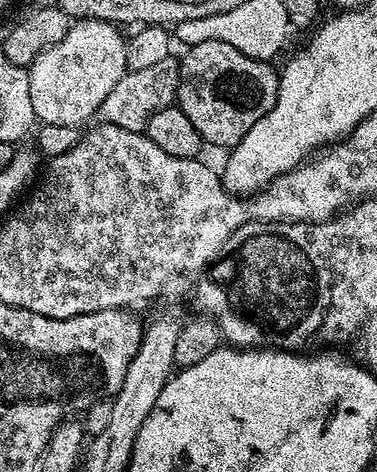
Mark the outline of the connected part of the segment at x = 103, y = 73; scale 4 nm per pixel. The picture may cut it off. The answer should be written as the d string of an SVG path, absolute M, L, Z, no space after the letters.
M84 18L65 32L65 40L53 44L53 48L41 52L31 62L27 70L29 100L33 100L33 112L42 125L65 124L79 128L98 115L105 96L113 92L117 80L128 71L128 39L119 30L122 29L116 23Z

